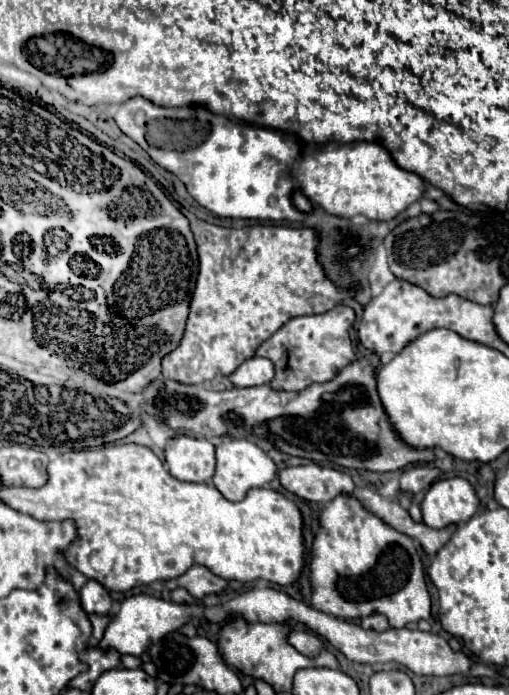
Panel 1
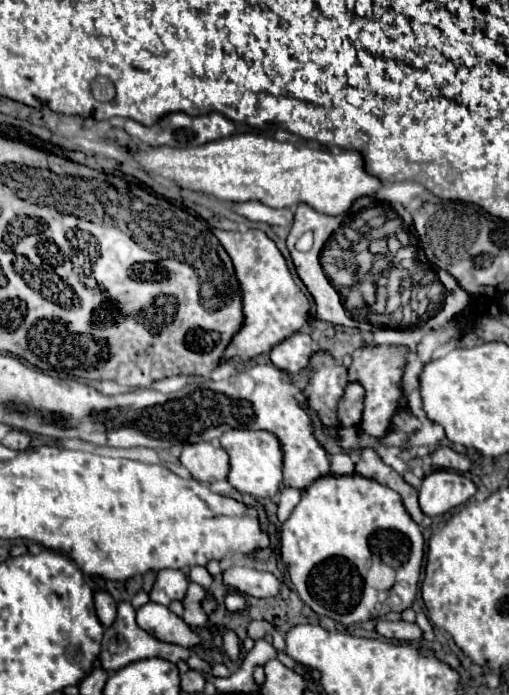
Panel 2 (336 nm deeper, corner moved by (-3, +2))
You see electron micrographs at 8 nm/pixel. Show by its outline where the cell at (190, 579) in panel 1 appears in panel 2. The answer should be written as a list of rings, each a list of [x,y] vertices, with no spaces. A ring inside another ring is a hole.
[[[230,566],[224,570],[224,584],[230,590],[256,596],[256,598],[272,598],[282,590],[282,582],[270,574],[260,572],[252,566]]]

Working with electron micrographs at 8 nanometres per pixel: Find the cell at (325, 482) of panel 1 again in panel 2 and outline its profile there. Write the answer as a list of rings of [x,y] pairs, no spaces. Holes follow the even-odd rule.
[[[336,454],[336,456],[330,456],[330,474],[352,474],[354,472],[354,462],[350,460],[348,454]]]

